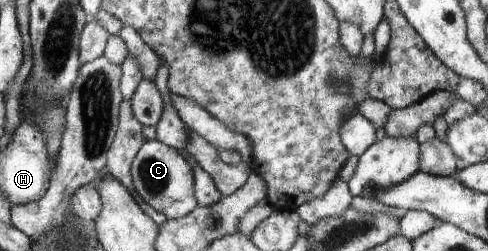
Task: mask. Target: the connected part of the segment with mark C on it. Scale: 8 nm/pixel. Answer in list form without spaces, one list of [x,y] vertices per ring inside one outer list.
[[[158,139],[144,141],[132,161],[130,176],[136,193],[146,204],[168,219],[185,217],[198,206],[193,192],[194,176],[188,162],[179,151]]]

